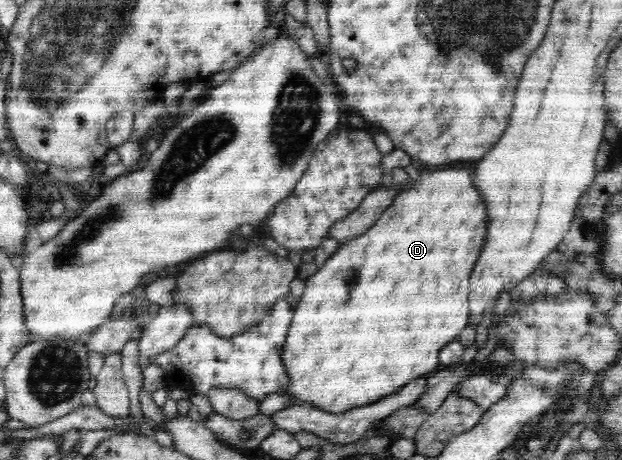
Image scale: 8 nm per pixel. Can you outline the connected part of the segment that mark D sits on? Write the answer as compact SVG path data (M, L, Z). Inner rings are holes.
M440 168L434 172L424 172L418 180L412 182L416 188L402 190L396 200L384 210L382 218L376 221L364 234L341 244L334 255L317 272L305 280L305 288L298 306L292 318L292 324L288 328L284 348L282 348L282 362L288 373L289 386L284 390L286 395L291 396L291 404L309 404L320 410L335 415L342 414L347 410L366 406L386 398L401 386L408 384L423 374L434 372L439 365L439 352L448 342L458 338L459 333L466 328L469 322L468 292L470 292L470 276L480 256L480 250L486 240L488 232L488 210L480 196L480 192L472 184L473 172L468 168Z

